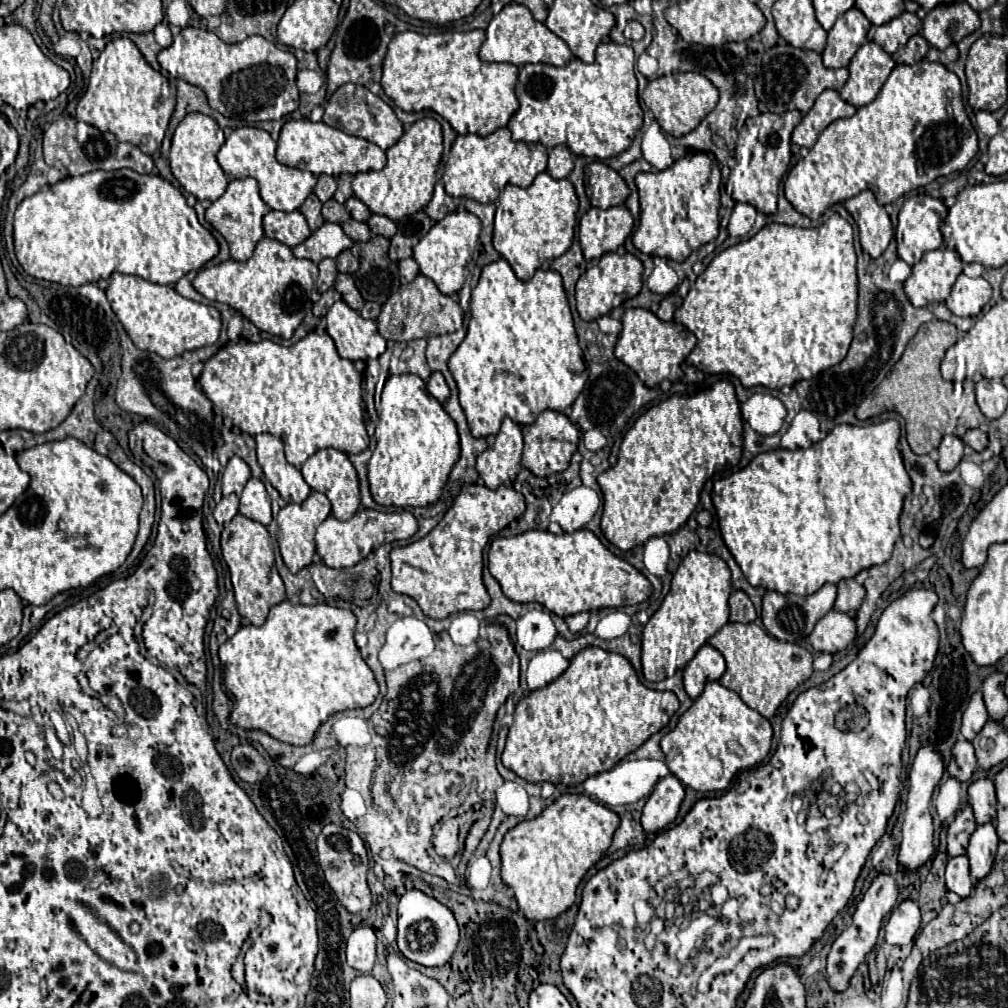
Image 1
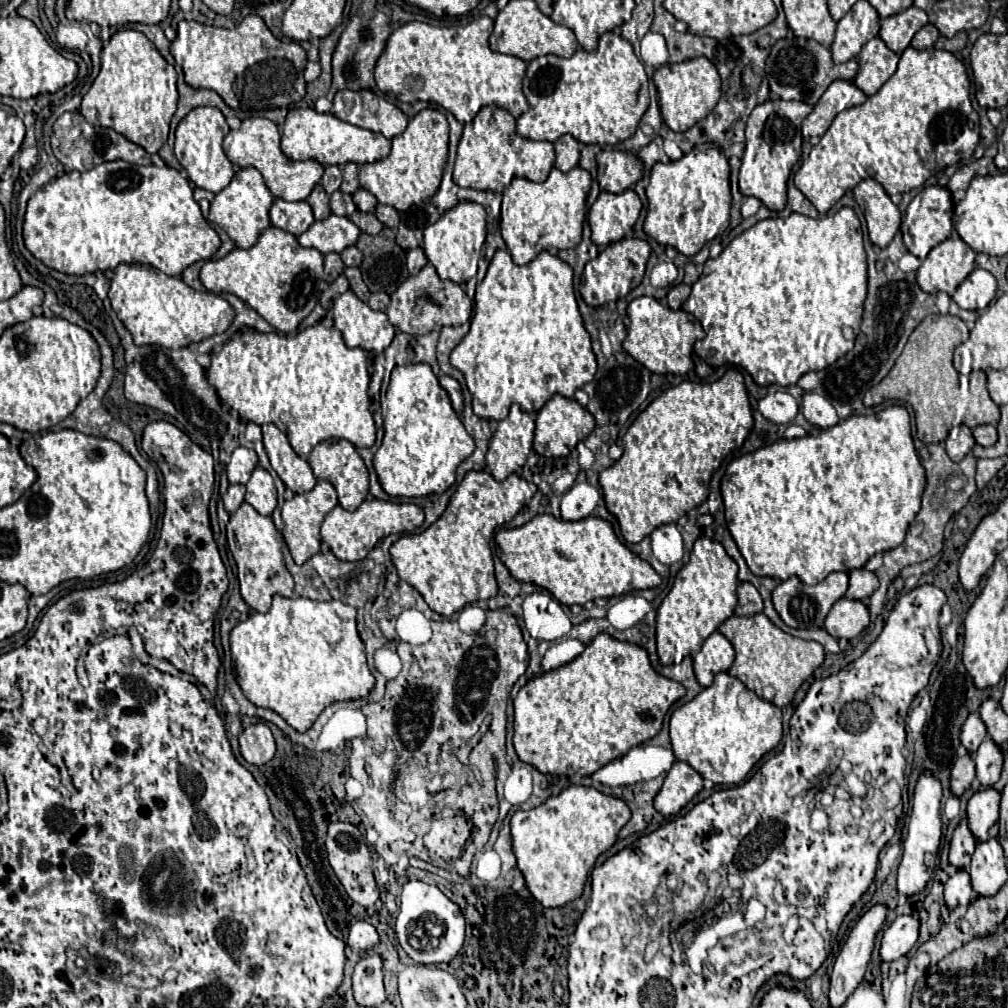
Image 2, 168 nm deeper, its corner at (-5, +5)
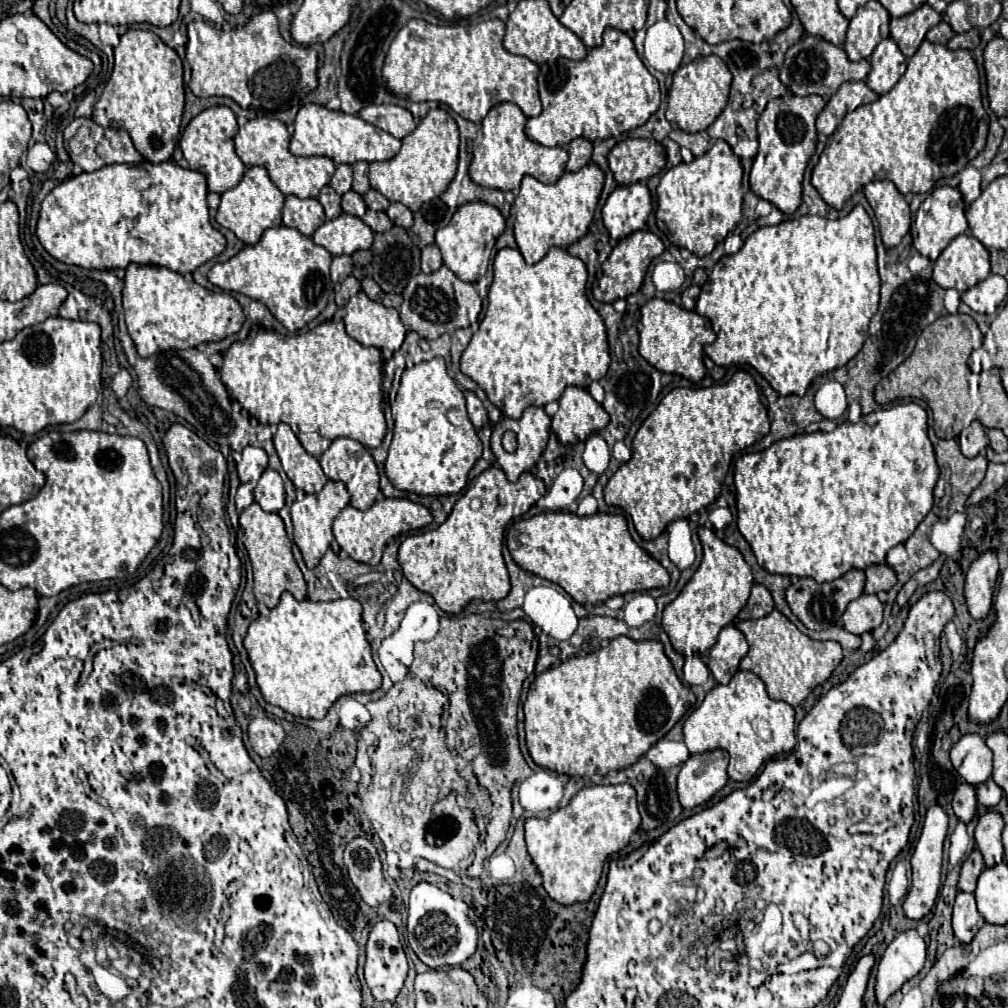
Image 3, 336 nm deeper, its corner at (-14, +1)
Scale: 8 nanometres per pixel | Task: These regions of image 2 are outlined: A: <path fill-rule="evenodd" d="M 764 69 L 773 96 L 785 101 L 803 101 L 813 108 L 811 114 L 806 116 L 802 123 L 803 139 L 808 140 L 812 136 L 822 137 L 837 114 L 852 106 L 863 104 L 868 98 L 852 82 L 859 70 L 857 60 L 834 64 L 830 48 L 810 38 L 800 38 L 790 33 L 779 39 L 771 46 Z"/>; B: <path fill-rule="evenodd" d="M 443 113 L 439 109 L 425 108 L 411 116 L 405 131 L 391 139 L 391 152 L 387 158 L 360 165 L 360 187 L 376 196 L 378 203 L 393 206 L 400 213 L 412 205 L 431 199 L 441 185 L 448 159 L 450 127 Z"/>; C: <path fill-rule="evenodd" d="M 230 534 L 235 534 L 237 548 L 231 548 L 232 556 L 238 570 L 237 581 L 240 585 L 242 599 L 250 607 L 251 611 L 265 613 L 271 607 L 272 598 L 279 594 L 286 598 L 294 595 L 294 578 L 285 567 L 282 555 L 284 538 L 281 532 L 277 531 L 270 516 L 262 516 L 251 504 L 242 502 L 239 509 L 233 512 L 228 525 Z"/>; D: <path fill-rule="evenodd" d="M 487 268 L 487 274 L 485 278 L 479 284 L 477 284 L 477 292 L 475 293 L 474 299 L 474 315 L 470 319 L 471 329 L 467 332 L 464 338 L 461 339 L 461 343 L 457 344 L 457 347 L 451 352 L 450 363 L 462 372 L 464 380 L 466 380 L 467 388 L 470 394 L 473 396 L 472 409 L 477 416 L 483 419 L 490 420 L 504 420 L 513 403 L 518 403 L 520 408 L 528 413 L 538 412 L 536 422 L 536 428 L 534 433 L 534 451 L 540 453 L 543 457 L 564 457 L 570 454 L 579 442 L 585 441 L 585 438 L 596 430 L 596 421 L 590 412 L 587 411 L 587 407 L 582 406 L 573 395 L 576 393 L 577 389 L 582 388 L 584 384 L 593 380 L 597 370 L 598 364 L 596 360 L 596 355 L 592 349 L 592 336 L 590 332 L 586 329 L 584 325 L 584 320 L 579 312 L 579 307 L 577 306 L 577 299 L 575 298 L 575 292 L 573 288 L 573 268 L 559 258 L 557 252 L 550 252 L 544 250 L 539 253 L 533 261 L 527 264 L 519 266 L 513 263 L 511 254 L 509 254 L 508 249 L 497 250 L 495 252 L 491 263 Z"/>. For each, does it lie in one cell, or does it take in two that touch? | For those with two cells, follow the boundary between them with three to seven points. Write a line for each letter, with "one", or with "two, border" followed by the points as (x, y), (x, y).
A: two, border (851, 81), (835, 79), (824, 90), (812, 107)
B: one
C: one
D: two, border (572, 398), (555, 393), (538, 411)

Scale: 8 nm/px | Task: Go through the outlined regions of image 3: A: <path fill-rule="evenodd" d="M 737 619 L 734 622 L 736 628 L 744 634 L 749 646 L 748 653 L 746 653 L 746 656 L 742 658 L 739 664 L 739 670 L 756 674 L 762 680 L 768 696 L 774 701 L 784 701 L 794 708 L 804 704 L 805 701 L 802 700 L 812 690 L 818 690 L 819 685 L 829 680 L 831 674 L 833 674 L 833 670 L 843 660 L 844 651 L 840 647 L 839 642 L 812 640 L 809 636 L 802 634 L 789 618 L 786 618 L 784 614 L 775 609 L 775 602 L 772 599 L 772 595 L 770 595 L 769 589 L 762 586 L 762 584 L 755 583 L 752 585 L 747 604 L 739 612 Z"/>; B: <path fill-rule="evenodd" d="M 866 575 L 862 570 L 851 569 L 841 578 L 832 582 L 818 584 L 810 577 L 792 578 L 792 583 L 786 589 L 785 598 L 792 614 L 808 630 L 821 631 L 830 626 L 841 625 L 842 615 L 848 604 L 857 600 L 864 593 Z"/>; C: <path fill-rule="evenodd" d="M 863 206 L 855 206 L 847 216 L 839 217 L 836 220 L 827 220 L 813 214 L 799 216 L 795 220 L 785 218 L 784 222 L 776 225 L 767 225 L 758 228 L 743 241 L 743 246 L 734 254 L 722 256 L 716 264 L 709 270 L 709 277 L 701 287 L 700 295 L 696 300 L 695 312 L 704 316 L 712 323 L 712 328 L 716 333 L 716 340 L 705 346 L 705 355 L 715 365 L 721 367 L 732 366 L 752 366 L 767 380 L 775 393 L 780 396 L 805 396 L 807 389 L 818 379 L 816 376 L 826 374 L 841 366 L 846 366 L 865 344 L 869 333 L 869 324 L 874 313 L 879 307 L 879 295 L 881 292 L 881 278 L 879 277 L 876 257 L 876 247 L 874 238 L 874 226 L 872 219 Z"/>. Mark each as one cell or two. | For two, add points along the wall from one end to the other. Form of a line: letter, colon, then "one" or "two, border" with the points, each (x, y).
A: two, border (774, 609), (762, 617), (738, 620)
B: one
C: one

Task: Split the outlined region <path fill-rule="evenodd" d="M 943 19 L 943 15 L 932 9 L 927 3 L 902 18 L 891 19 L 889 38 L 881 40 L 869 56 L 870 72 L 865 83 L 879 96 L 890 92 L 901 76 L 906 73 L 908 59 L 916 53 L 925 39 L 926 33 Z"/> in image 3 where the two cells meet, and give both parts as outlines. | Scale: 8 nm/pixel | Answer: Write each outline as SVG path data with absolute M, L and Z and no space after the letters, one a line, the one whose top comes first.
M927 3L902 18L891 19L889 37L896 42L900 52L909 59L925 39L926 33L943 19L943 15Z
M892 38L881 40L869 56L871 69L865 83L879 96L890 92L906 73L907 61Z

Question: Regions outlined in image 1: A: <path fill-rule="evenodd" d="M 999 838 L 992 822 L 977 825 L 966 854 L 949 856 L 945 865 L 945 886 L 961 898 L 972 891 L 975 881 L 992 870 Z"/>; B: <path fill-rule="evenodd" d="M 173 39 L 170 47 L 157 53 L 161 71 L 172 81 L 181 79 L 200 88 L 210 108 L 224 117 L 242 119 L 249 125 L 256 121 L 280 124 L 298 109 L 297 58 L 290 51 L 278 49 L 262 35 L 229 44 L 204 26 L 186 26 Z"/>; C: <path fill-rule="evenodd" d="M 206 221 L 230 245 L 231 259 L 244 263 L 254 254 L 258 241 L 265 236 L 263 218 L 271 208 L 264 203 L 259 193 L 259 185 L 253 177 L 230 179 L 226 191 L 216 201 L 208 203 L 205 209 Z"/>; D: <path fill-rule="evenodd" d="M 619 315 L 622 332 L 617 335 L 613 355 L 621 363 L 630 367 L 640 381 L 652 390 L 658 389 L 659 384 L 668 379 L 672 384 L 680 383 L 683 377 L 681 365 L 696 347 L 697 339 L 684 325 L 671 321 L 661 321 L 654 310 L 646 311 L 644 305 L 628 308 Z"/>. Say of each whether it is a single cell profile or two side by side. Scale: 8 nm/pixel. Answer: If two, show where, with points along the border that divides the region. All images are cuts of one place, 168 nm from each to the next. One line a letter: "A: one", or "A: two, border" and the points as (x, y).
A: two, border (966, 854), (969, 872), (974, 881)
B: one
C: one
D: one

